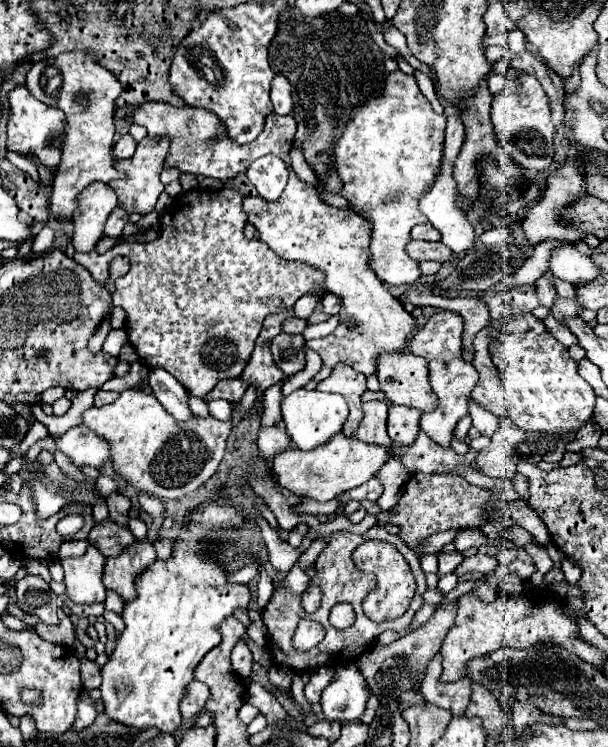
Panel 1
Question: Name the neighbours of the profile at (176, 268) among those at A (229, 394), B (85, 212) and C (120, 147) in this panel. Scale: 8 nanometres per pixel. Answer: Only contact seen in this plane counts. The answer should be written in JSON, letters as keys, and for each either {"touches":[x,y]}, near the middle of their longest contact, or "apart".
{"A":{"touches":[219,382]},"B":{"touches":[85,252]},"C":"apart"}

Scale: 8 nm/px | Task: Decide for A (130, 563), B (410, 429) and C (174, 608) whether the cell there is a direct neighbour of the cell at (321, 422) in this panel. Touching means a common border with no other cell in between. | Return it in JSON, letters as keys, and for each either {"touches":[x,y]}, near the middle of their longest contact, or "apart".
{"A":"apart","B":"apart","C":"apart"}

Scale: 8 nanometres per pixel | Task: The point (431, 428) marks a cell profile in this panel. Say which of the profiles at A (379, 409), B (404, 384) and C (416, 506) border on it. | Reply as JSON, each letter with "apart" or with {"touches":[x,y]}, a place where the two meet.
{"A":"apart","B":{"touches":[428,378]},"C":"apart"}

